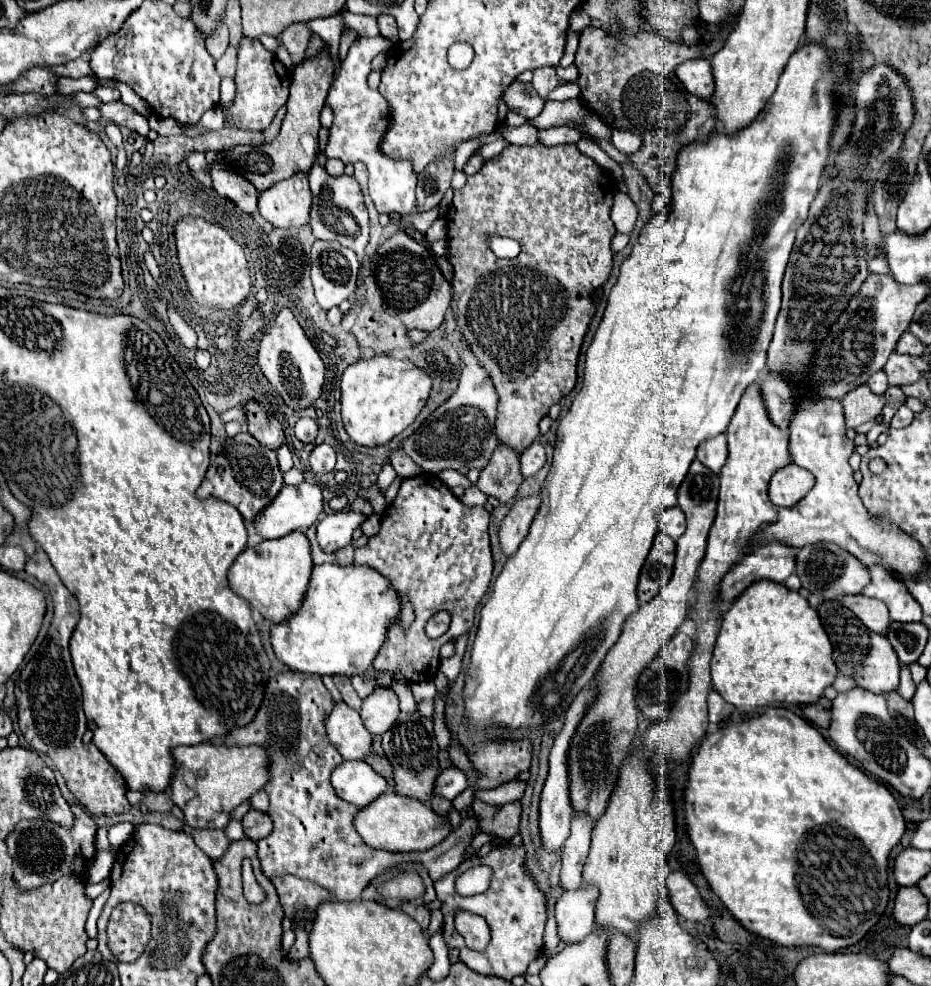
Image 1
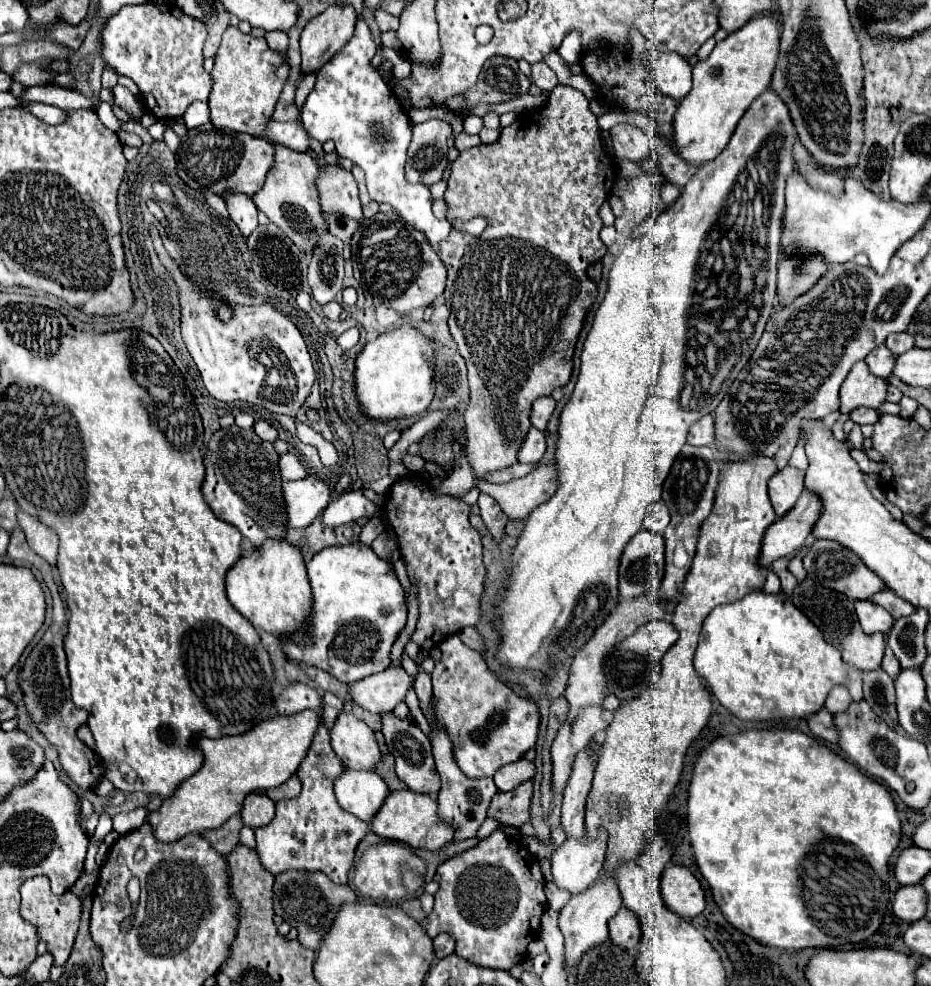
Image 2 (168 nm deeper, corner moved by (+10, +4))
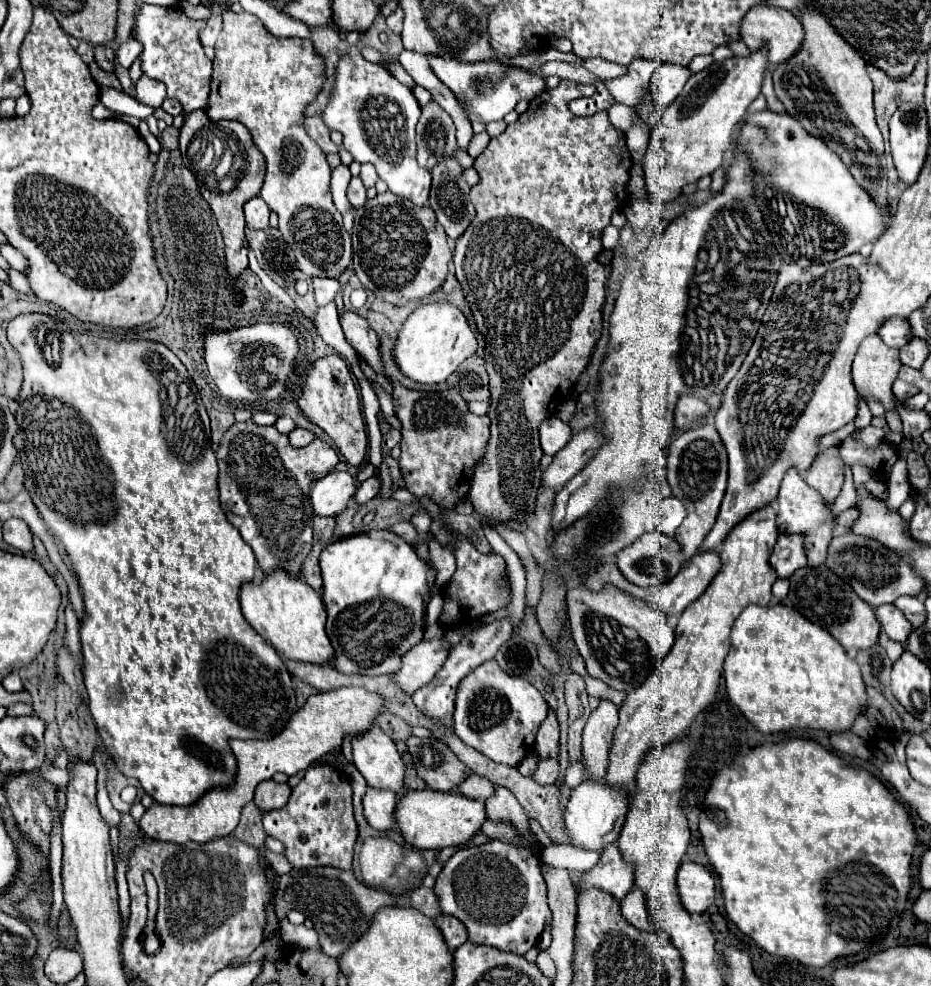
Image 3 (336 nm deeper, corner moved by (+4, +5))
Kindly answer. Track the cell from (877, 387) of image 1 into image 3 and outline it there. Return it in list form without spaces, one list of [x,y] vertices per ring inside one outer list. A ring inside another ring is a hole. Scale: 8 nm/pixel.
[[[890,317],[886,319],[886,323],[878,329],[878,335],[884,339],[884,343],[888,347],[904,347],[914,335],[912,335],[912,325],[906,317]]]

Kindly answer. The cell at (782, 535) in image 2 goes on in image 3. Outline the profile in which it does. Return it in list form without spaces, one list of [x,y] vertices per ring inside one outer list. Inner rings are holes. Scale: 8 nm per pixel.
[[[838,443],[816,455],[804,475],[804,481],[814,487],[828,503],[836,499],[844,481],[844,463],[838,455]]]

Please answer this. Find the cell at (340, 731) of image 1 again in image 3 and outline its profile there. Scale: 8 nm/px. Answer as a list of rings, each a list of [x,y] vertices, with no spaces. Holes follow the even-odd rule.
[[[374,725],[362,739],[352,741],[354,765],[364,775],[366,783],[374,789],[394,791],[398,797],[406,793],[404,771],[406,765],[394,745],[394,741]]]

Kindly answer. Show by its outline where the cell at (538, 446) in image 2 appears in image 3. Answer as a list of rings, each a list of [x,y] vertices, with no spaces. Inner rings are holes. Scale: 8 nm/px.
[[[556,415],[540,423],[540,443],[546,455],[556,455],[570,441],[570,435],[572,435],[572,429]]]

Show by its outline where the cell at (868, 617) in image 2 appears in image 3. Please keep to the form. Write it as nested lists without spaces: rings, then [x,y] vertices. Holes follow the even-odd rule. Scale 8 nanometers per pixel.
[[[882,605],[882,607],[876,609],[876,617],[878,617],[882,629],[886,631],[886,635],[892,641],[898,641],[898,643],[906,643],[908,641],[908,635],[912,633],[912,625],[902,615],[902,611],[898,611],[898,607]]]

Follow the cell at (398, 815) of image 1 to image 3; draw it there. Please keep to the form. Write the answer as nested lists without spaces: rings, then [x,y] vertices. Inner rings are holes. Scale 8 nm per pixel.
[[[434,789],[408,791],[398,799],[396,823],[406,841],[418,849],[440,851],[444,847],[462,847],[476,833],[480,833],[482,823],[486,821],[484,803],[478,799],[466,799],[462,793],[440,793]]]

